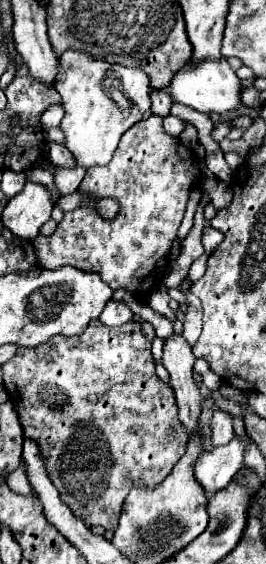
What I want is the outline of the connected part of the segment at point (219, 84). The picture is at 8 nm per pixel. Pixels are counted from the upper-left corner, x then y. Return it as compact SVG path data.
M226 59L220 61L188 61L172 79L170 95L174 101L184 103L204 115L226 115L228 111L236 111L244 107L242 103L242 81L234 73L234 69L226 63Z

